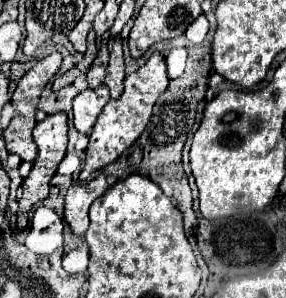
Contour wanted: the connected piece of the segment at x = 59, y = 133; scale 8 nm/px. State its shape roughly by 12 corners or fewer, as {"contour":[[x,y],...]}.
{"contour":[[67,114],[47,116],[33,128],[39,156],[23,180],[17,228],[47,198],[67,148]]}

